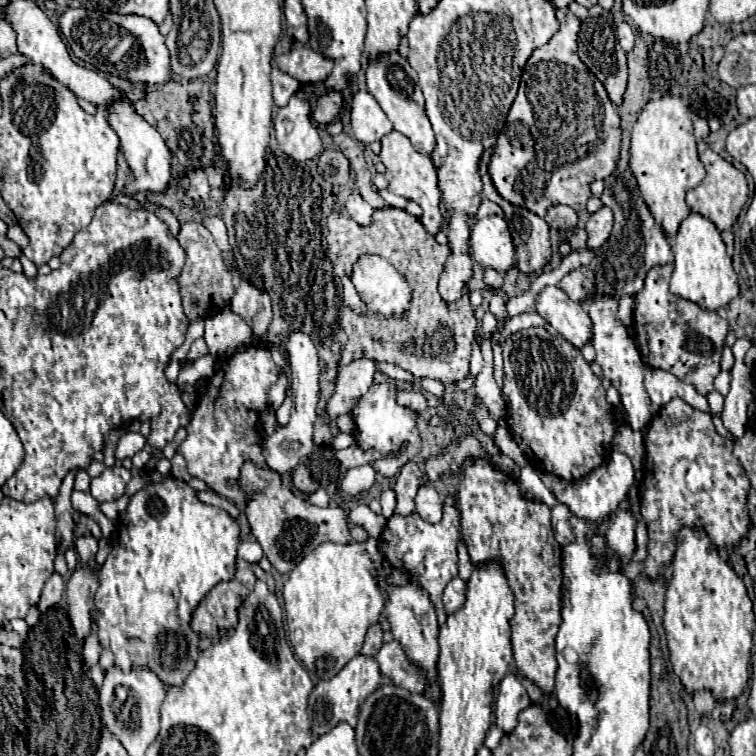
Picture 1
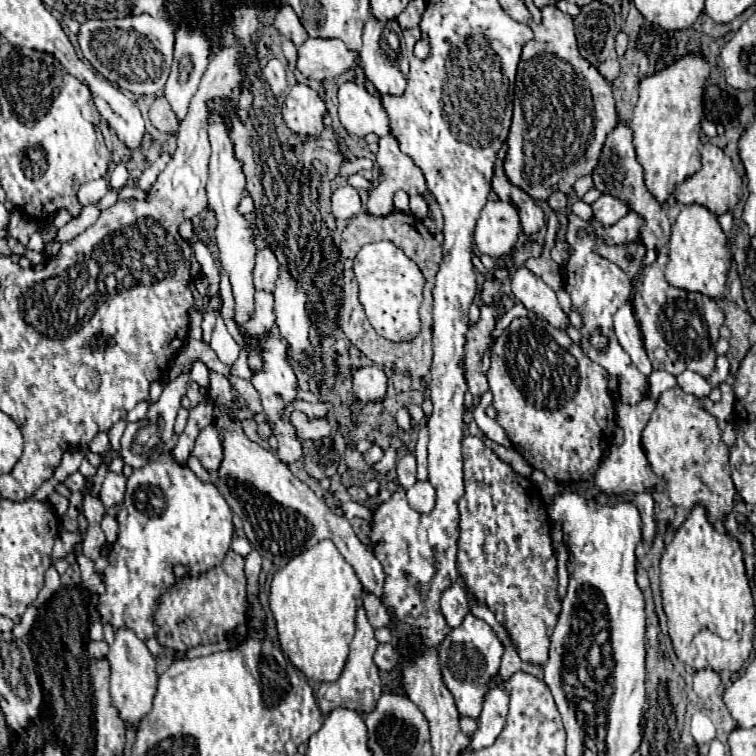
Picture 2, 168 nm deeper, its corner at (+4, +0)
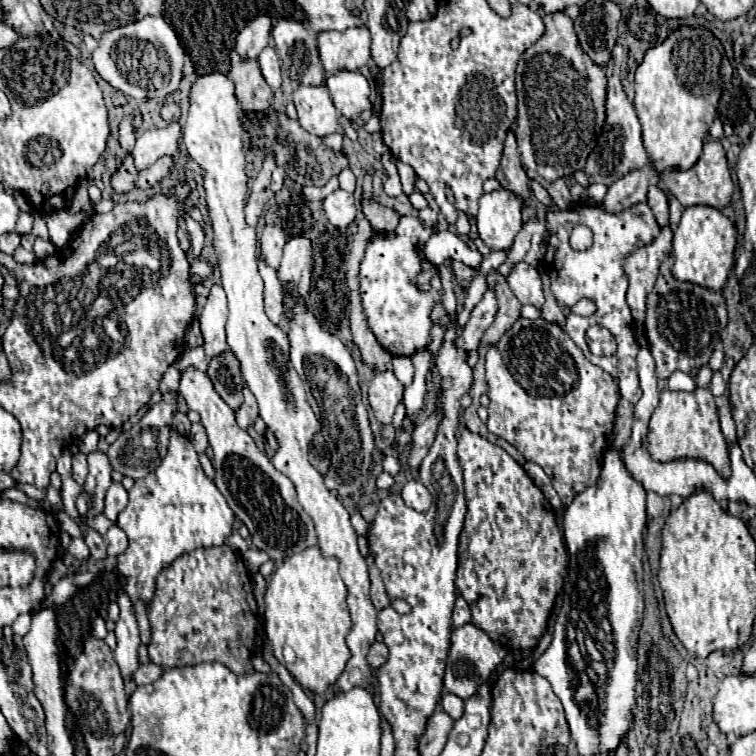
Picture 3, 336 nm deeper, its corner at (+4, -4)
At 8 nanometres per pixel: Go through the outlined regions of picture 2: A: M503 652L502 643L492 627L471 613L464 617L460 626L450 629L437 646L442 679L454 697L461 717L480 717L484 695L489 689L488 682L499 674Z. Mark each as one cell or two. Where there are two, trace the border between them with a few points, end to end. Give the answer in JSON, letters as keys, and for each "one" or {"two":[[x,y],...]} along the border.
{"A":"one"}

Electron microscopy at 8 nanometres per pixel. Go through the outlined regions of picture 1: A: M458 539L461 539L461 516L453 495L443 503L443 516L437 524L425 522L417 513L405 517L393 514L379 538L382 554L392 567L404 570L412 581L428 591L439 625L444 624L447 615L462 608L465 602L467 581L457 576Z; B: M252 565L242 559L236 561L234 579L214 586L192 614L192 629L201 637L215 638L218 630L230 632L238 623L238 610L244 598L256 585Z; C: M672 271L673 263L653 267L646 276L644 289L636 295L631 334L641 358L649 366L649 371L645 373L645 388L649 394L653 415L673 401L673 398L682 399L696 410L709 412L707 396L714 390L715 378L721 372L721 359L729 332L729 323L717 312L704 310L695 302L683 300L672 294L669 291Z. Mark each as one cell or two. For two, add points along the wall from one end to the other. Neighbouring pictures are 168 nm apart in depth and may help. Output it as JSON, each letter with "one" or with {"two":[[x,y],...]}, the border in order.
{"A":{"two":[[456,576],[443,588],[441,600],[446,615]]},"B":"one","C":{"two":[[649,369],[658,368],[668,371],[681,381],[689,383],[706,397]]}}

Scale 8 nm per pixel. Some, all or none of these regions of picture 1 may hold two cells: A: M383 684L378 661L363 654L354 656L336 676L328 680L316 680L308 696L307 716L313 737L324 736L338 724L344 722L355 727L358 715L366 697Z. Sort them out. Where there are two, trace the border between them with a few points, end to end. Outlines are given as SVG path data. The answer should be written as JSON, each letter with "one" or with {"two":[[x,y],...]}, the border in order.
{"A":"one"}

